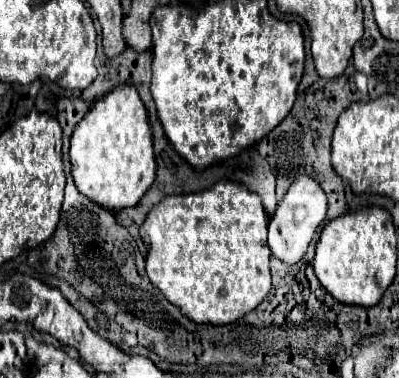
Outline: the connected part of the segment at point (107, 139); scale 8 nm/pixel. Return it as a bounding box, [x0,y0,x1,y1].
[71,85,155,209]

